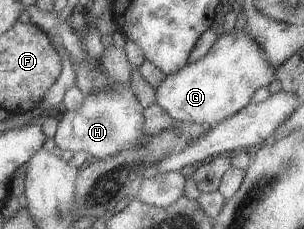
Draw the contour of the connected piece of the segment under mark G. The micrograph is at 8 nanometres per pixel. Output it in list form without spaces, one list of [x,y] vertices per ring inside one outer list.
[[[229,30],[218,35],[216,41],[209,50],[196,62],[185,64],[174,74],[168,74],[164,80],[154,88],[154,102],[166,112],[171,120],[176,122],[198,122],[204,126],[212,126],[220,121],[236,114],[241,108],[244,108],[252,97],[252,94],[261,86],[268,86],[276,78],[276,68],[270,68],[268,62],[262,56],[260,46],[246,34],[246,30]]]

